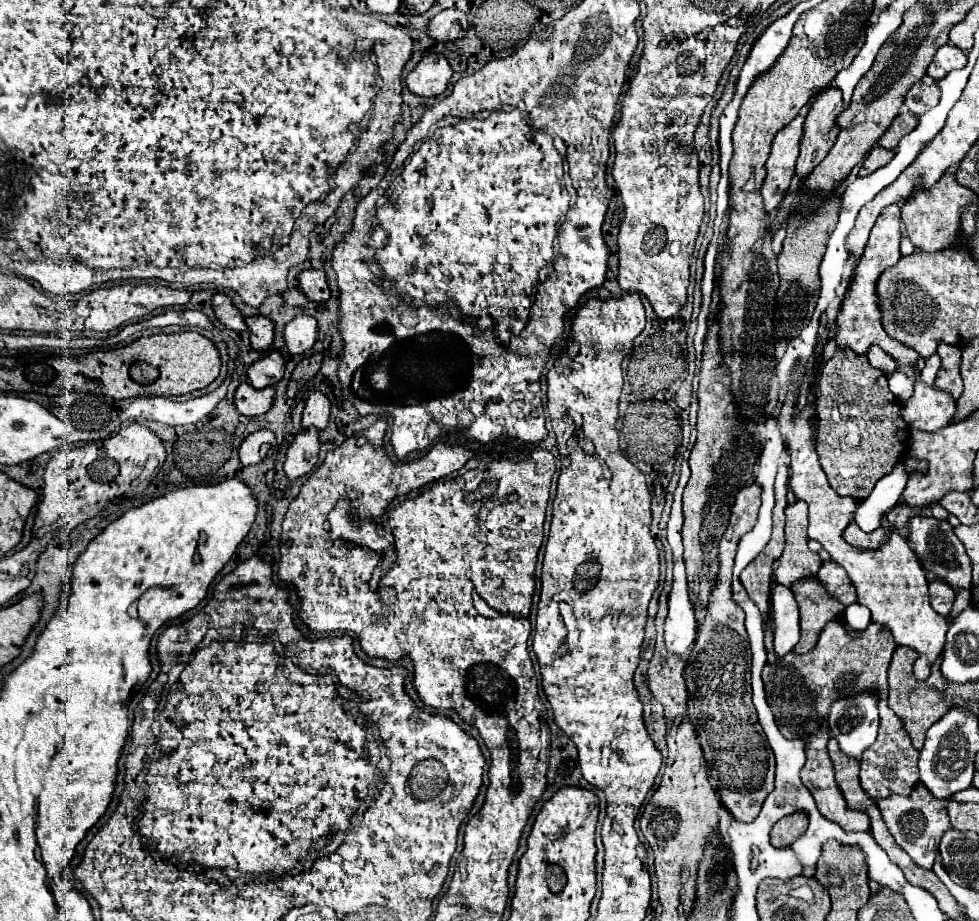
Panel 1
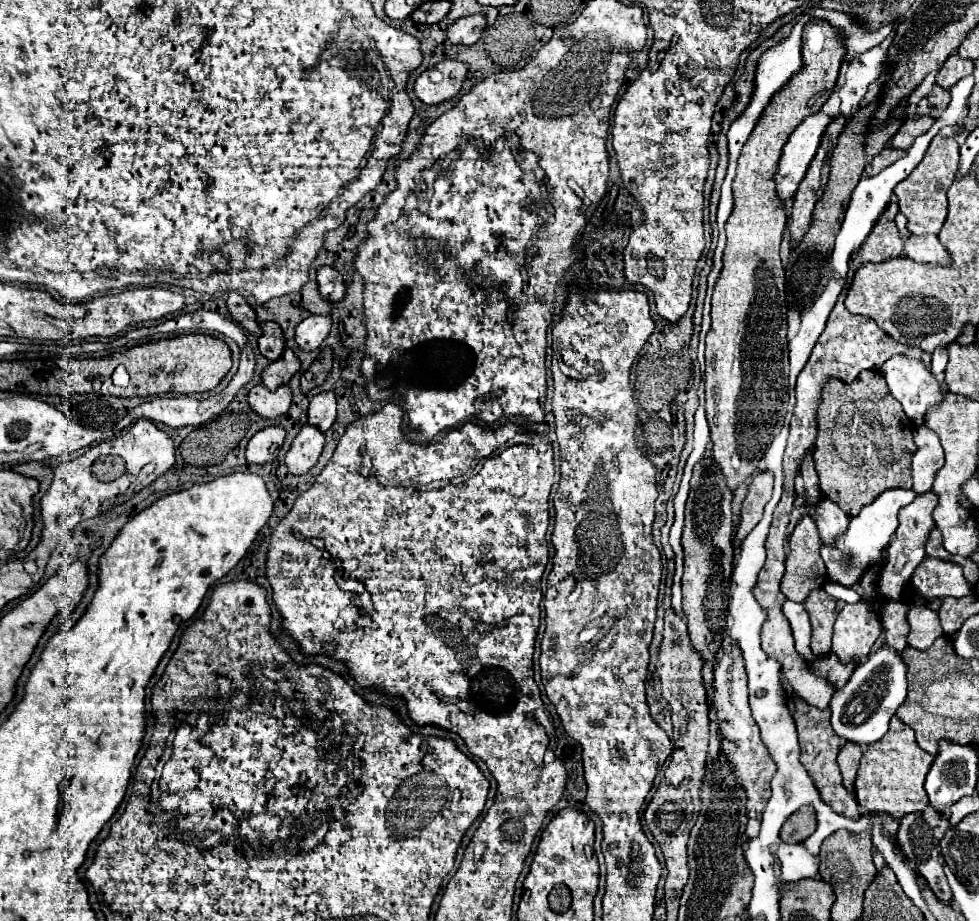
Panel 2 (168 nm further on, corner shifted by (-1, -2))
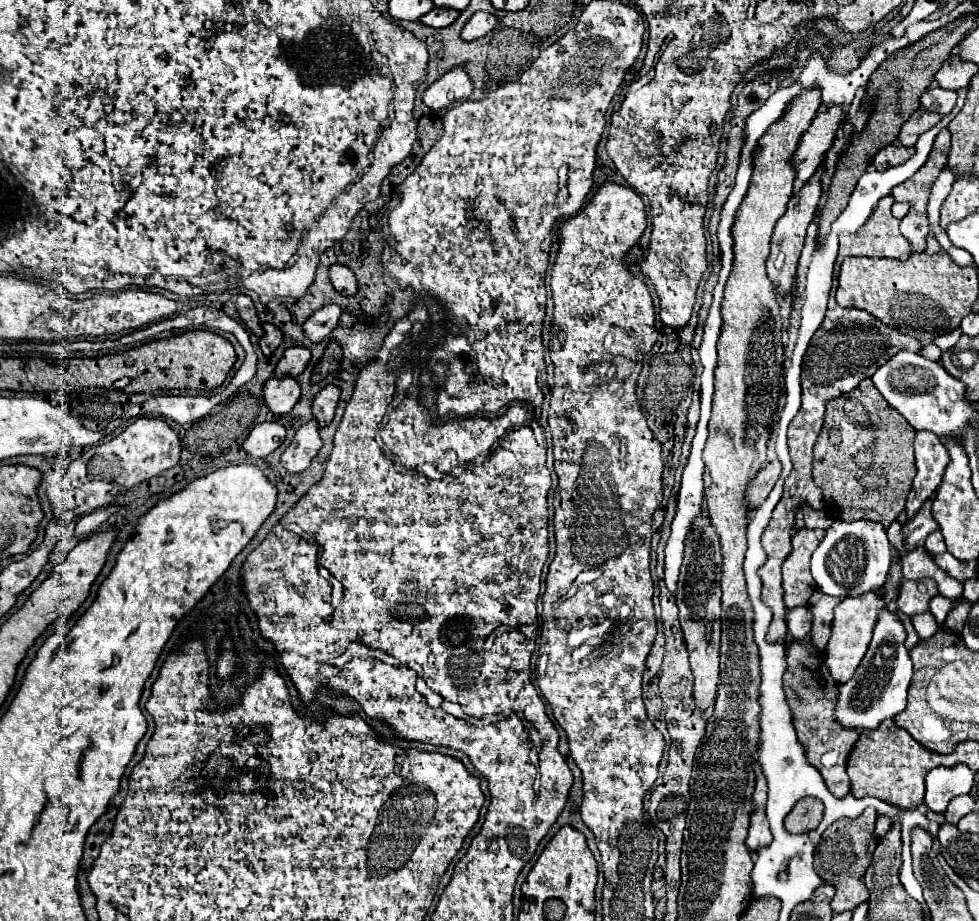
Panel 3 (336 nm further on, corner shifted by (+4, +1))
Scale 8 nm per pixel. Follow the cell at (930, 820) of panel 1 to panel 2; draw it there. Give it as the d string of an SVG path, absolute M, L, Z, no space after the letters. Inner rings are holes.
M928 806L922 814L912 814L912 816L904 816L904 820L900 820L900 832L898 832L898 838L900 838L900 844L902 844L902 850L906 854L908 860L912 860L912 864L916 866L916 870L920 872L920 876L924 876L924 880L928 882L930 890L936 894L938 900L942 900L944 904L952 904L954 898L952 898L952 890L948 886L948 880L946 880L946 874L942 870L942 864L938 860L940 856L940 846L938 842L942 840L942 836L946 834L946 830L950 828L948 820L944 820L932 806Z

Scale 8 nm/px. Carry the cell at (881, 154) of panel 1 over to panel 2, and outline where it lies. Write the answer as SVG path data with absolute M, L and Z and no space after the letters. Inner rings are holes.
M886 146L878 156L874 156L874 160L866 166L866 174L868 176L876 176L876 174L880 174L884 168L888 168L890 164L894 164L896 160L900 160L900 158L904 158L906 156L906 152L904 150L896 150L896 148L892 148L892 146Z

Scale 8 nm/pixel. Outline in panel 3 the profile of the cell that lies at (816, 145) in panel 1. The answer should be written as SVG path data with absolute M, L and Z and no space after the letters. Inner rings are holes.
M825 163L819 165L819 169L815 171L815 177L811 177L801 187L801 191L791 197L791 201L787 205L787 213L775 225L775 231L773 231L773 237L771 237L771 253L769 253L769 259L767 259L767 275L773 281L779 295L785 295L793 287L797 261L799 261L799 255L801 255L801 249L803 249L803 243L805 243L805 233L807 233L809 223L815 217L817 203L819 203L819 197L823 193L823 189L821 189L821 175L823 173L825 173Z

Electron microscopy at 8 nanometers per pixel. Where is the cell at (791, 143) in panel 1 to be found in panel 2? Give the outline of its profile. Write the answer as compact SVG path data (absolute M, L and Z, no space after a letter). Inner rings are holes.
M818 112L808 116L808 120L804 120L796 132L792 132L788 144L784 146L784 156L780 158L780 168L776 174L776 186L782 200L796 194L798 184L806 176L806 170L820 146L820 138L830 122L832 116Z

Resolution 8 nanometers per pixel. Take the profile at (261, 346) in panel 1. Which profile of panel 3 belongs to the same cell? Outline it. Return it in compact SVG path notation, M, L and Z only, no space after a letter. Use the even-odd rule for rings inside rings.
M263 323L263 331L265 331L265 335L259 339L259 347L261 347L263 355L269 357L281 345L283 333L275 325L271 325L271 323Z

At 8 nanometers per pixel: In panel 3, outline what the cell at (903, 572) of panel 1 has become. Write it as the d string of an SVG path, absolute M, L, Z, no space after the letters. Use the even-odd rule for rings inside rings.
M917 613L915 617L911 617L911 621L913 621L913 627L921 641L933 637L939 631L939 623L931 613Z

